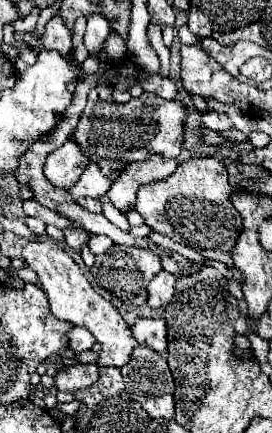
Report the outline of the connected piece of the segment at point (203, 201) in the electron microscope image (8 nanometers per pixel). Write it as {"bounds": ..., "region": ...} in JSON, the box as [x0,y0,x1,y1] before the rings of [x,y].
{"bounds":[135,158,243,266],"region":[[[189,158],[165,180],[145,184],[137,192],[135,210],[151,230],[197,250],[201,256],[231,266],[231,246],[239,238],[243,220],[231,202],[227,168],[217,158]]]}

